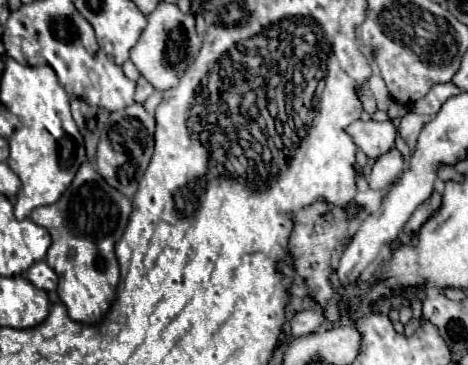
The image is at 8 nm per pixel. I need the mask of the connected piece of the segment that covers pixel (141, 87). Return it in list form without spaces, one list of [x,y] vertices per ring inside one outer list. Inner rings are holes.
[[[140,76],[140,78],[138,78],[138,86],[136,86],[136,96],[134,96],[136,102],[142,104],[142,102],[152,94],[152,92],[154,92],[154,86],[152,86],[146,78]]]

